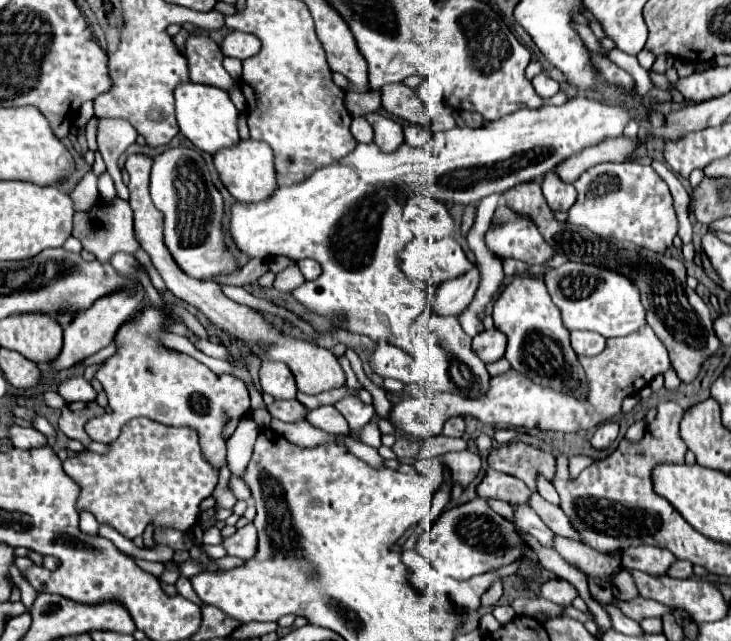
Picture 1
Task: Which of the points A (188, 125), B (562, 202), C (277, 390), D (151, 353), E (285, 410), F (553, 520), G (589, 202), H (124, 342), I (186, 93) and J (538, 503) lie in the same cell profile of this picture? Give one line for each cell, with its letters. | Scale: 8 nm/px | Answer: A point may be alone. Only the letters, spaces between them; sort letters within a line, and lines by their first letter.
A I
B
C
D H
E
F J
G

